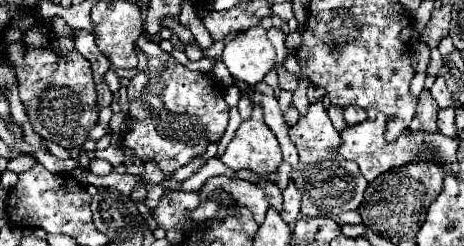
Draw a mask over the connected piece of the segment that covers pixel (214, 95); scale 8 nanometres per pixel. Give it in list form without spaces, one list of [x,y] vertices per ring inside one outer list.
[[[139,37],[137,45],[147,55],[147,67],[129,79],[129,121],[123,133],[123,145],[131,147],[141,161],[155,159],[165,175],[187,165],[193,157],[207,151],[209,143],[223,137],[229,121],[229,105],[219,91],[219,85],[197,71],[177,63],[177,59]]]

